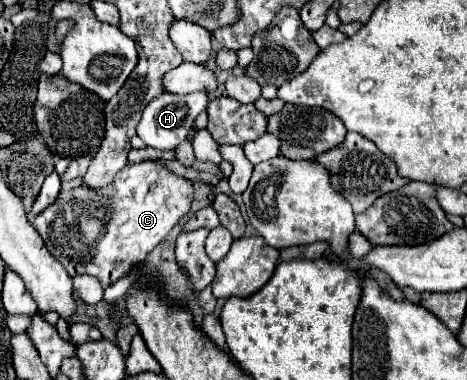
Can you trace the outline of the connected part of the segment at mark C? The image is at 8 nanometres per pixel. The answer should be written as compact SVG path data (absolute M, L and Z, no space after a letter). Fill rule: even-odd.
M146 160L138 164L128 164L122 172L118 172L114 182L106 188L100 188L100 192L86 192L86 188L82 186L70 192L62 190L56 202L34 218L34 228L42 236L46 248L56 256L56 260L70 276L90 274L100 280L102 288L108 288L124 274L128 274L134 264L144 262L148 252L168 236L174 224L178 224L178 220L188 214L192 196L194 188L190 180L168 172L158 162Z

